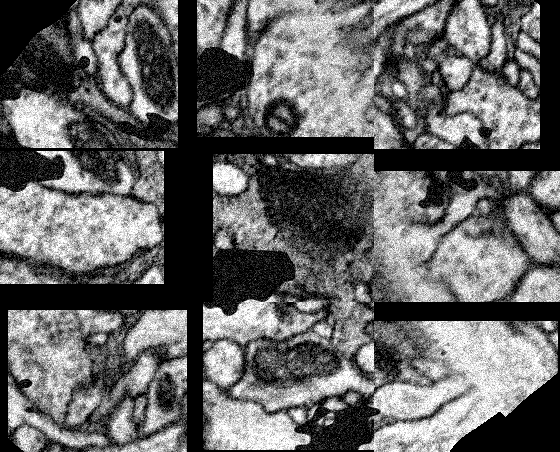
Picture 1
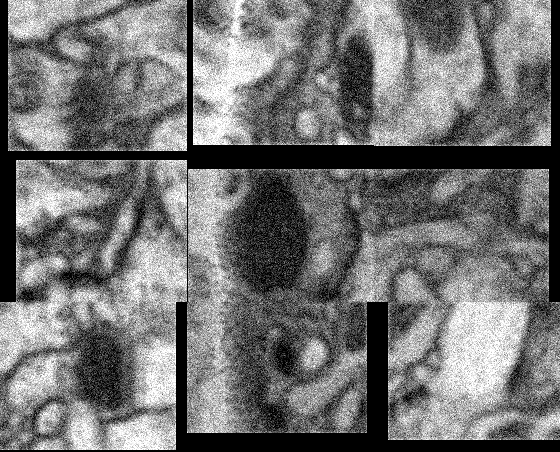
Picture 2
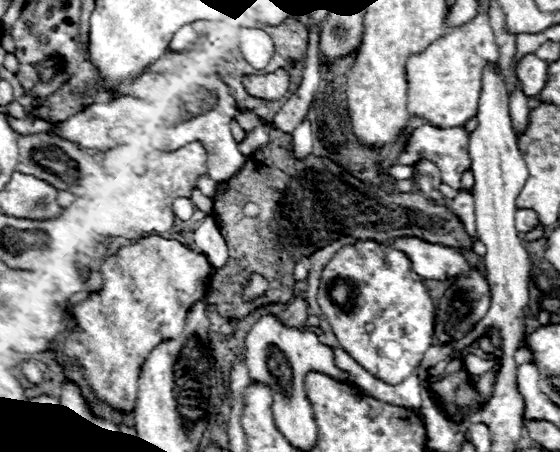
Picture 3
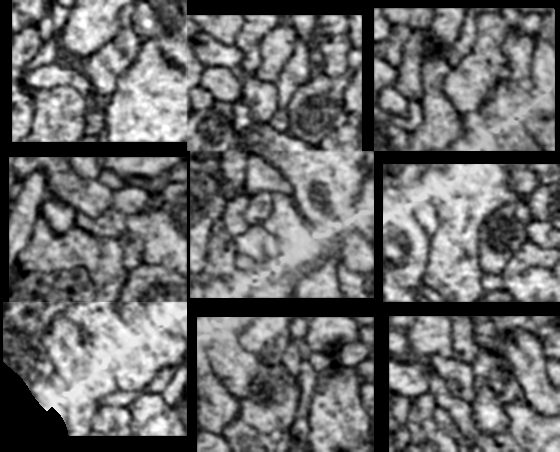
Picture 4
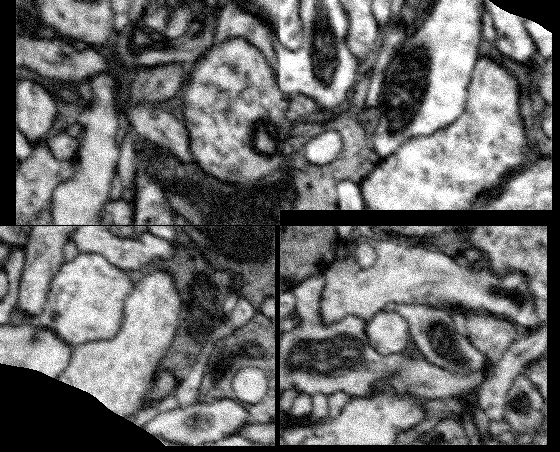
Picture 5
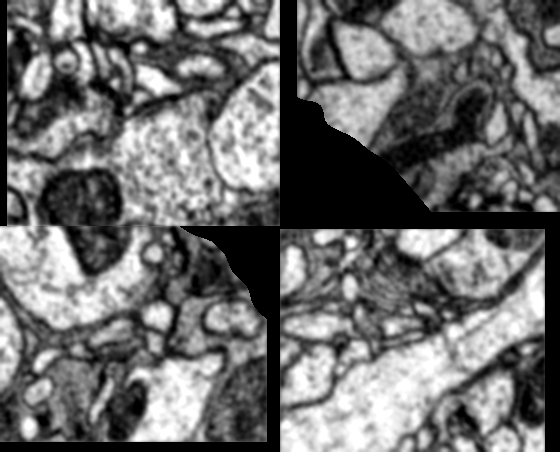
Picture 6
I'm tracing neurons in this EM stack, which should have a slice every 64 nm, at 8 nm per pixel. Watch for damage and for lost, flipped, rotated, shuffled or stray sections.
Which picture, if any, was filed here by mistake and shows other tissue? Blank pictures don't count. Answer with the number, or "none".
4

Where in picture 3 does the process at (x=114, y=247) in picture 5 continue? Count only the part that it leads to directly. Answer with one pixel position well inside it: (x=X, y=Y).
(x=447, y=148)

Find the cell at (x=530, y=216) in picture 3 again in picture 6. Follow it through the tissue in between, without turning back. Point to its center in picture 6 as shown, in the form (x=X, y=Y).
(x=66, y=62)

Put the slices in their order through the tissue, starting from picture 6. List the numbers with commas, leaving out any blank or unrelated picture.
6, 2, 1, 5, 3

